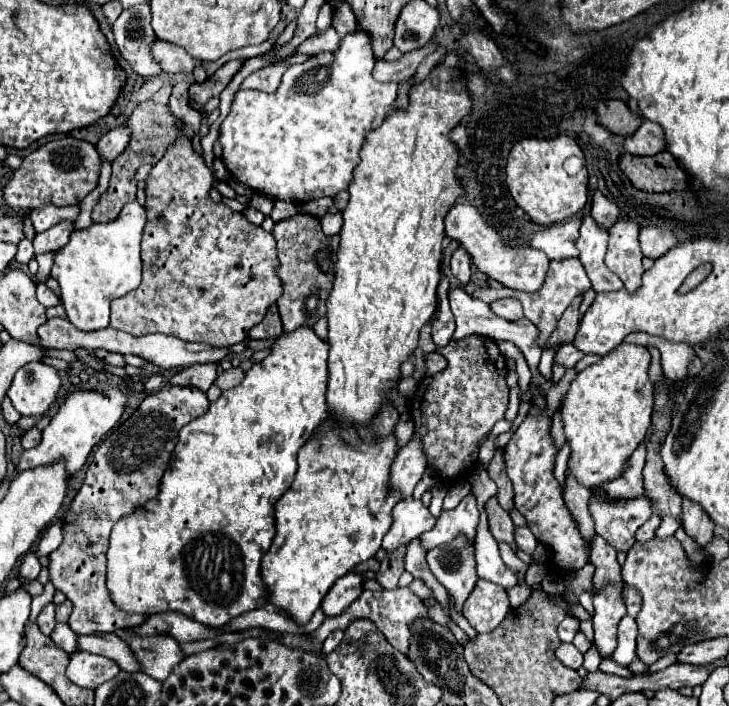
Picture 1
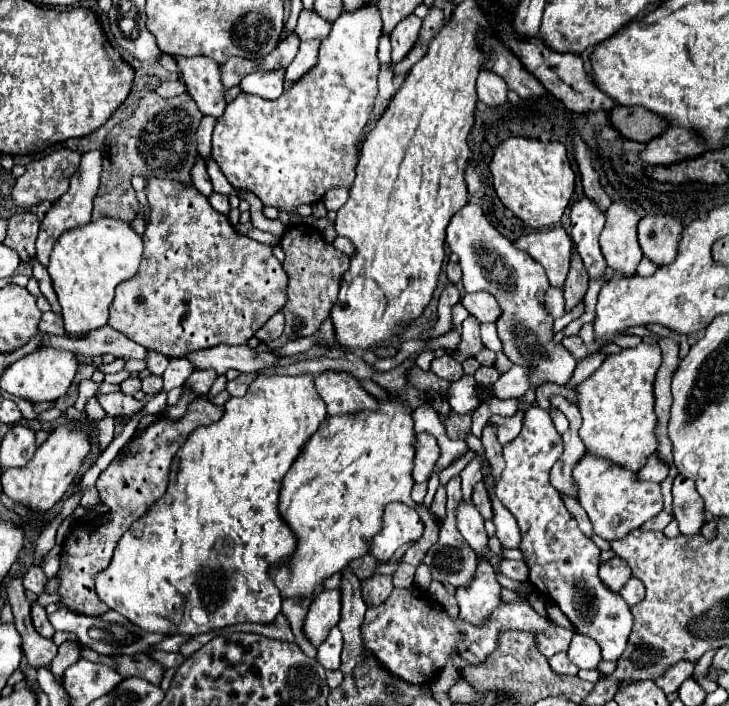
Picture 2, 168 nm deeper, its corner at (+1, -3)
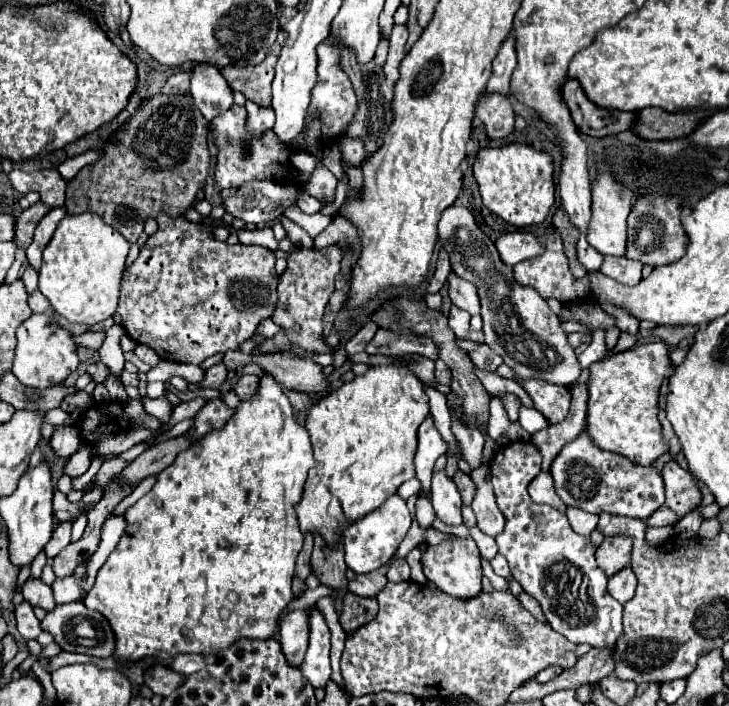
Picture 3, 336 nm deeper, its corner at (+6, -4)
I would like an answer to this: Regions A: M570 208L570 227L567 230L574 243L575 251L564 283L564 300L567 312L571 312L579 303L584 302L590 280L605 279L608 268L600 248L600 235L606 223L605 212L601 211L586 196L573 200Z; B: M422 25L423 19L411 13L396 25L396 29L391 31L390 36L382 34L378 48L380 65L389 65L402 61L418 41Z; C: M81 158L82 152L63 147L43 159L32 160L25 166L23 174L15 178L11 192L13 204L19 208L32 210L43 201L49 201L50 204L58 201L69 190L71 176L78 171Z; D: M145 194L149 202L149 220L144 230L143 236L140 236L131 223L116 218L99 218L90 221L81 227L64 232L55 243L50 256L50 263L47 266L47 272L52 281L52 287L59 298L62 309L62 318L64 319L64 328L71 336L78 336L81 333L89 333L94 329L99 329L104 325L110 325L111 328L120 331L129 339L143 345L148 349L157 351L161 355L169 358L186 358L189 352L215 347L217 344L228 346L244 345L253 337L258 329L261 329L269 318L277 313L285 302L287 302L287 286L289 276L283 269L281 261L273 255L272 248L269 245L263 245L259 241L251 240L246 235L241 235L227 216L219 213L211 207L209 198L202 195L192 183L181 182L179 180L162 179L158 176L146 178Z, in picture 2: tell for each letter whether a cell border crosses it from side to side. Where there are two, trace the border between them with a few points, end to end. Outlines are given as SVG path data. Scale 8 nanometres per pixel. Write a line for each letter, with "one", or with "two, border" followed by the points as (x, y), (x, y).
A: two, border (574, 251), (580, 257), (590, 279)
B: two, border (390, 36), (391, 50), (392, 63)
C: one
D: two, border (142, 236), (140, 265), (133, 276), (114, 289), (108, 323)

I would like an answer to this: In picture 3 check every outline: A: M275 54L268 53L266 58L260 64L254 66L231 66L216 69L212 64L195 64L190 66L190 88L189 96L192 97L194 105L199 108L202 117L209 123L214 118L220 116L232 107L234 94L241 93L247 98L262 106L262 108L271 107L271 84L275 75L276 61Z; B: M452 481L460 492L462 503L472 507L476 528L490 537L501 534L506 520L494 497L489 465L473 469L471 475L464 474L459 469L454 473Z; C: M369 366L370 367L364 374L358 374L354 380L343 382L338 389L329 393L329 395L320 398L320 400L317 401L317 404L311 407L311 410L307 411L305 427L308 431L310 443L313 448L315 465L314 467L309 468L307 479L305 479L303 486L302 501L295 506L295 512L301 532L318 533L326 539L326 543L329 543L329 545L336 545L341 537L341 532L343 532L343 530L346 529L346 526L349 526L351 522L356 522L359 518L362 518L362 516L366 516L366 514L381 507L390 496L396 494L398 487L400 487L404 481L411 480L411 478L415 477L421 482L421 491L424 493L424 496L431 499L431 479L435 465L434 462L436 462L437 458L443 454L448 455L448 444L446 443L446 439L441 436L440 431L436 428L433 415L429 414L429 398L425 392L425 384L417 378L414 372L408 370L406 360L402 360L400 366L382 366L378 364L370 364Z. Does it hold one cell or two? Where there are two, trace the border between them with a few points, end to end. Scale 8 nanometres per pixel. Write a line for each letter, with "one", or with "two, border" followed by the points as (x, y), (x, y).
A: two, border (220, 69), (221, 75), (234, 93)
B: two, border (471, 475), (475, 489), (470, 504)
C: two, border (428, 412), (427, 416), (419, 424), (416, 433), (416, 449), (413, 458), (415, 476)

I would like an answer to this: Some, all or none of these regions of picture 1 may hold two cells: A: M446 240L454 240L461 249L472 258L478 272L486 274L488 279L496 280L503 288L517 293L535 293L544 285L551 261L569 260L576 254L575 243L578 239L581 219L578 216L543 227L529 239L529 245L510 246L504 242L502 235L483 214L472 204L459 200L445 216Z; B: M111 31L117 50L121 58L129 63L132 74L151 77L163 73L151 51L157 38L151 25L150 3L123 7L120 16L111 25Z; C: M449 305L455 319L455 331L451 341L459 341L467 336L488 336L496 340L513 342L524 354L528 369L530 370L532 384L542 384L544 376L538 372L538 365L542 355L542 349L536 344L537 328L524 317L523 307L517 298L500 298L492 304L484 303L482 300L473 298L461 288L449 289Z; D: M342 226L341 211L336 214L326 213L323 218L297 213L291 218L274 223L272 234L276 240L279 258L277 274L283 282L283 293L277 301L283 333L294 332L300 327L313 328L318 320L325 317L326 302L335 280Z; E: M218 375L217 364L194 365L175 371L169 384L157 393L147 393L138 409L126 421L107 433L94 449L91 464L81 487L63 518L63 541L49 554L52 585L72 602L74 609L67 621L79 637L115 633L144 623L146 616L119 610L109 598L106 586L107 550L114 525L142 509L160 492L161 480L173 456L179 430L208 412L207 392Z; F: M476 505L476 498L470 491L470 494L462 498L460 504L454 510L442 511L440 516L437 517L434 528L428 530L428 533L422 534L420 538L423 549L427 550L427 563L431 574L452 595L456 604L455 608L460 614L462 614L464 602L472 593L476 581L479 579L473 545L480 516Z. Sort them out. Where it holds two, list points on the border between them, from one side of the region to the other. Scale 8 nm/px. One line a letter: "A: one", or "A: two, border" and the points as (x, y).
A: two, border (528, 245), (536, 247), (551, 260)
B: one
C: two, border (489, 304), (488, 308), (497, 316), (508, 320), (523, 317)
D: two, border (319, 218), (321, 229), (325, 234), (338, 235)
E: two, border (168, 384), (175, 386), (191, 385), (204, 392)
F: two, border (472, 541), (459, 532), (450, 541), (436, 545), (427, 551)

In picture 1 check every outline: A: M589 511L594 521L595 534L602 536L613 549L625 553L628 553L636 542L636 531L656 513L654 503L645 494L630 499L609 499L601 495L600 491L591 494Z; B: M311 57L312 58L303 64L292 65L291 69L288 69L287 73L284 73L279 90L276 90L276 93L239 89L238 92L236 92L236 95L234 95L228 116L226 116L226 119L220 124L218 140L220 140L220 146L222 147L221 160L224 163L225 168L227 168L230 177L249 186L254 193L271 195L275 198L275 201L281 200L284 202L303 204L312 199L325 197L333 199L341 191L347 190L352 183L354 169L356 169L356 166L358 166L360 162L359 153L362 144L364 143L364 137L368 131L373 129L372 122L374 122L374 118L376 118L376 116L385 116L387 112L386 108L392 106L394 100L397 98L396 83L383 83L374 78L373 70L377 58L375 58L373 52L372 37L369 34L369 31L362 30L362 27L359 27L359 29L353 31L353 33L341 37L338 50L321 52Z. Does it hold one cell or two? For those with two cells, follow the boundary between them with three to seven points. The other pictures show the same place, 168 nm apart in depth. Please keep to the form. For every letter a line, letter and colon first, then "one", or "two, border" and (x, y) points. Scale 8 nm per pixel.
A: one
B: one

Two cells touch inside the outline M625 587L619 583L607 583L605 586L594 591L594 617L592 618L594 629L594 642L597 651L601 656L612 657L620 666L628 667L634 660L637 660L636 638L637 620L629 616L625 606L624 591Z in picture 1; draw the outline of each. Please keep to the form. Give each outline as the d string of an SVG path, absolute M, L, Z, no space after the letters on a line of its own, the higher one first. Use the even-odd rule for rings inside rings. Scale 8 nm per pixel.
M607 583L594 591L594 642L601 656L610 657L616 649L617 627L620 619L627 614L625 606L625 587L619 583Z
M627 613L618 624L616 649L613 649L611 655L620 666L628 667L634 660L637 660L636 638L637 620Z

